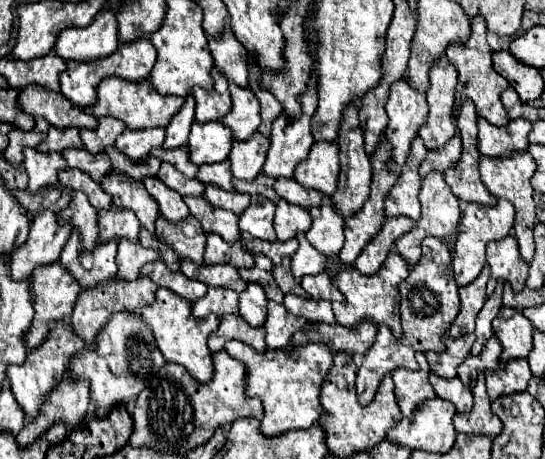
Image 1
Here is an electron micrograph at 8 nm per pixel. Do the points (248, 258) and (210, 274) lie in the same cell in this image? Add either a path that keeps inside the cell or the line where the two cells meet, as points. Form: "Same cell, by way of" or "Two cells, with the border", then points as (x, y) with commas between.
Two cells, with the border (203, 262), (208, 265), (233, 265), (234, 267), (236, 267), (236, 269), (239, 270)

